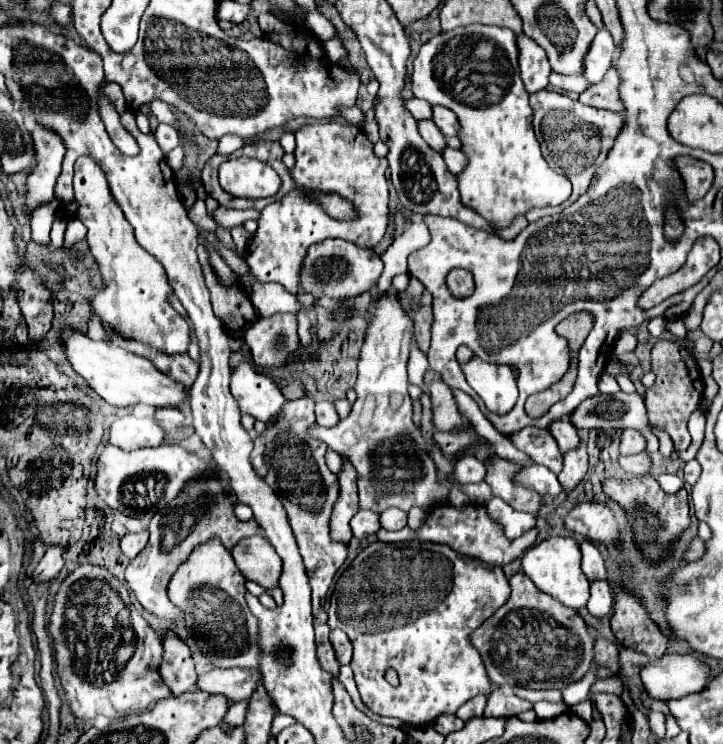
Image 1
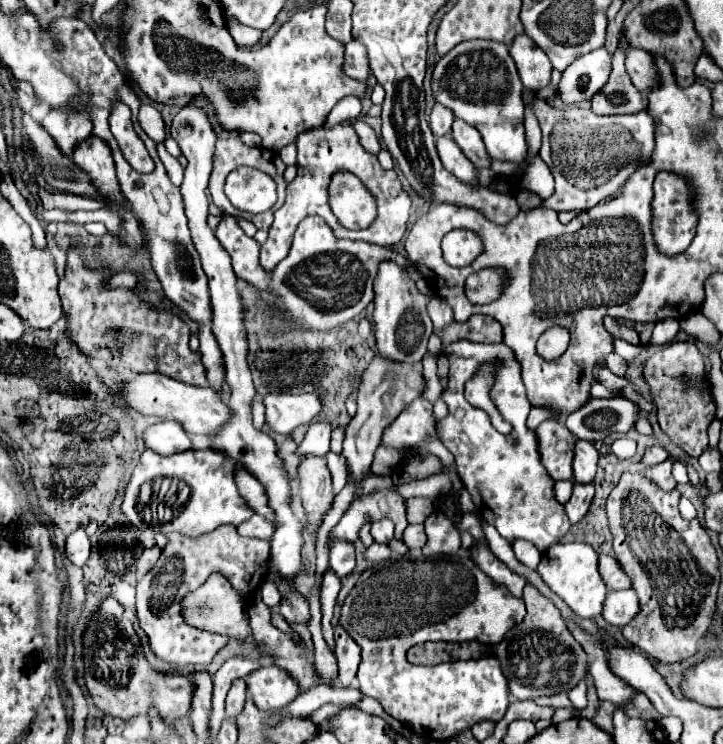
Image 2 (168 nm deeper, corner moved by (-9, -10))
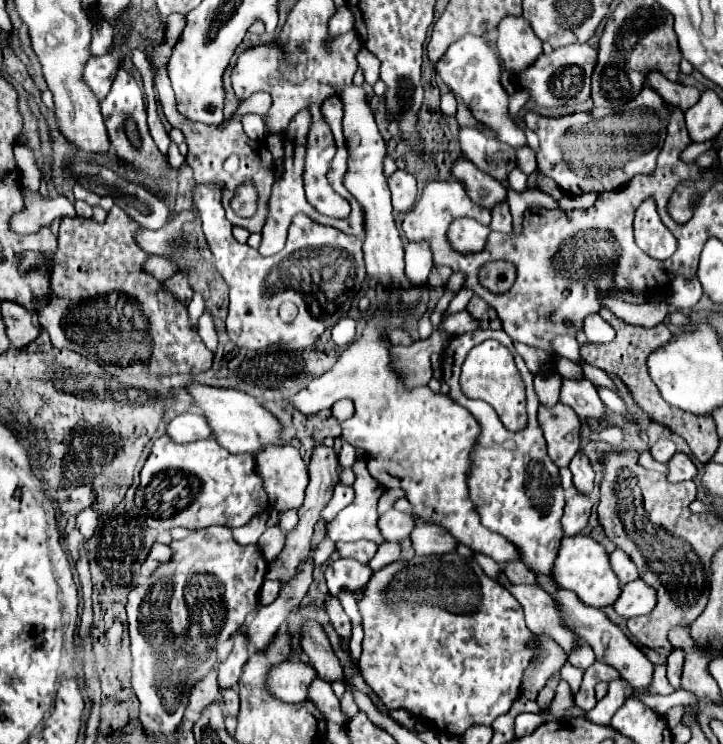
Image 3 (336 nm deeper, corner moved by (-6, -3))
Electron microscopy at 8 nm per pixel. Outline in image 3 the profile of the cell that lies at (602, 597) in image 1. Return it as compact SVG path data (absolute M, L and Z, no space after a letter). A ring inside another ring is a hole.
M635 579L627 585L621 587L621 593L615 601L615 613L631 619L631 617L639 617L639 615L647 615L653 607L655 607L655 591L645 585L643 579Z

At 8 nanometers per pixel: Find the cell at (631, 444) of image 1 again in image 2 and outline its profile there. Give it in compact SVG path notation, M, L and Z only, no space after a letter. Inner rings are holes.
M652 446L652 448L646 448L642 462L644 462L646 466L656 466L656 464L664 462L666 458L668 458L668 454L666 454L664 448L660 448L660 446Z

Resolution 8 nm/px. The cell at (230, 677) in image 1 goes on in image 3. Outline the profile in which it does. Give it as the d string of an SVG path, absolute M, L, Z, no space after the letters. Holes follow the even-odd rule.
M283 661L271 665L267 673L267 691L285 703L299 703L307 699L307 689L315 677L311 665L301 661Z

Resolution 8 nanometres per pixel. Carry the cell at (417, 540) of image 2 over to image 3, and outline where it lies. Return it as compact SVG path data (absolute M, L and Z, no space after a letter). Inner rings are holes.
M417 525L411 531L411 545L417 555L443 555L455 549L455 539L443 527L437 525Z

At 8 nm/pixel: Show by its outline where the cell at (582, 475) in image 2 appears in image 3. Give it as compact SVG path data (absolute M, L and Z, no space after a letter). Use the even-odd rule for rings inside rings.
M577 451L577 455L569 463L569 469L573 473L573 485L575 485L575 489L579 493L589 495L593 491L593 479L595 479L595 473L593 473L589 457L583 451Z

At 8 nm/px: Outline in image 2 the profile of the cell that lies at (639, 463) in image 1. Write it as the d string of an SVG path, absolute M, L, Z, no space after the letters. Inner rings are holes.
M668 458L666 462L648 468L644 476L650 478L650 480L654 480L664 492L670 492L670 490L676 488L676 480L672 478L672 464L674 464L674 462Z

